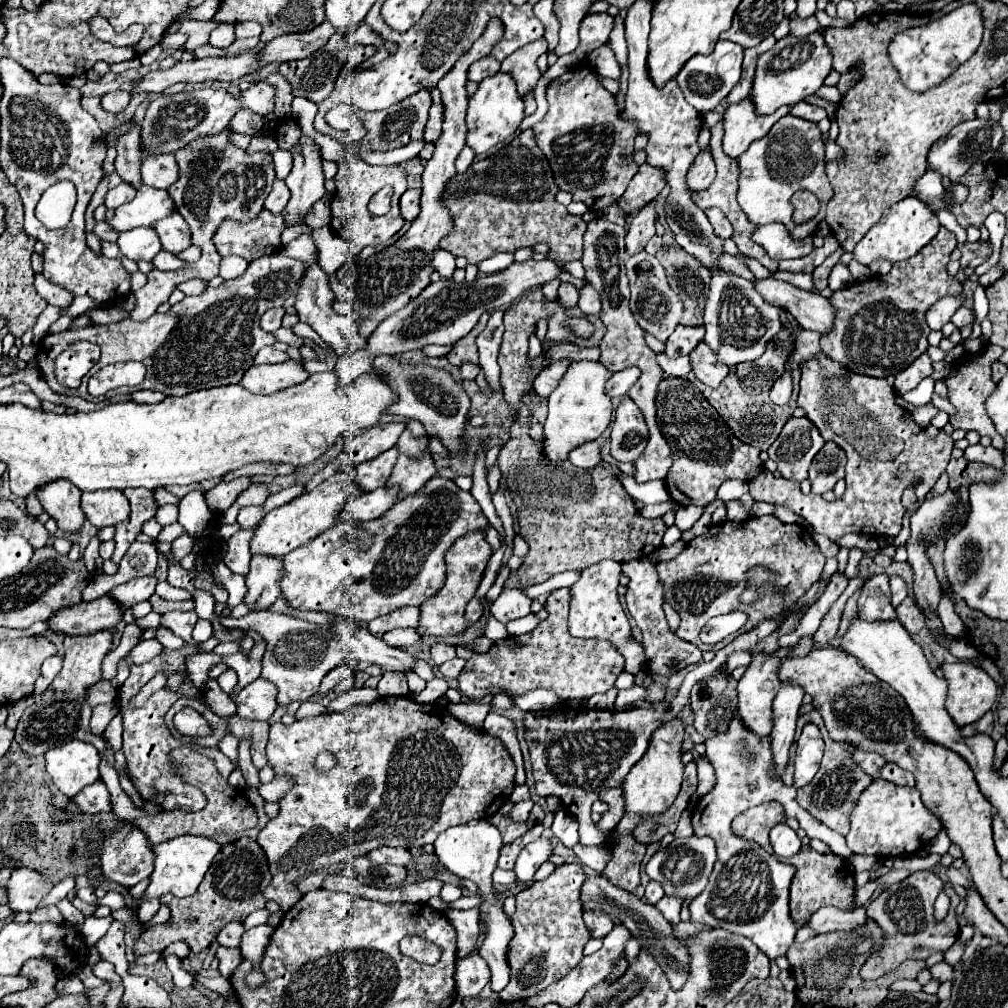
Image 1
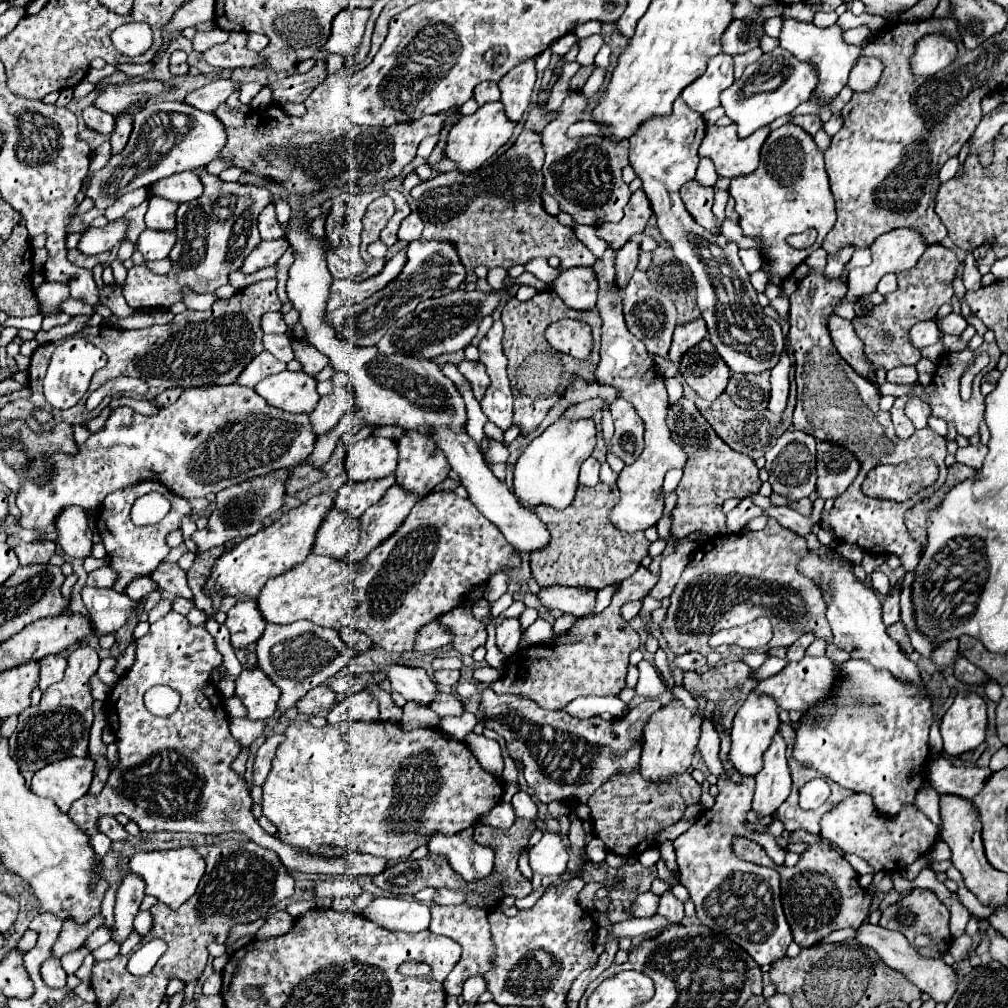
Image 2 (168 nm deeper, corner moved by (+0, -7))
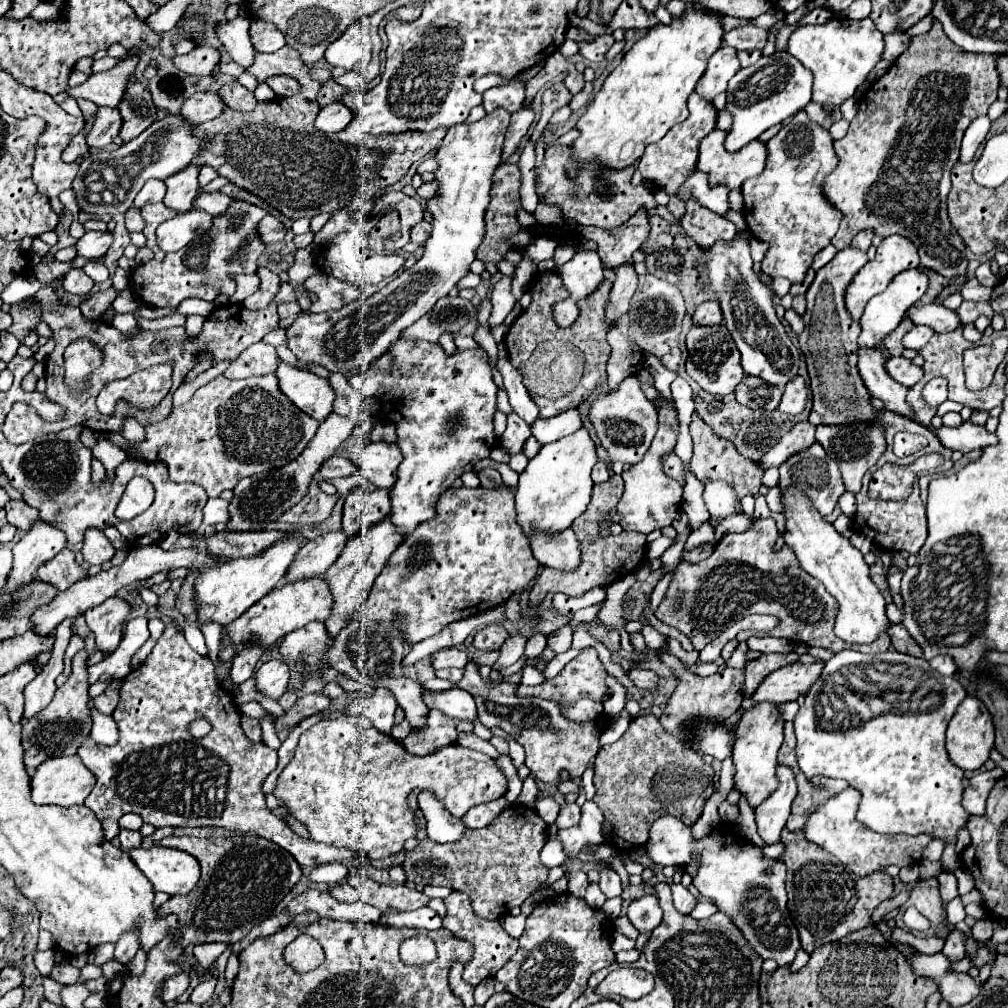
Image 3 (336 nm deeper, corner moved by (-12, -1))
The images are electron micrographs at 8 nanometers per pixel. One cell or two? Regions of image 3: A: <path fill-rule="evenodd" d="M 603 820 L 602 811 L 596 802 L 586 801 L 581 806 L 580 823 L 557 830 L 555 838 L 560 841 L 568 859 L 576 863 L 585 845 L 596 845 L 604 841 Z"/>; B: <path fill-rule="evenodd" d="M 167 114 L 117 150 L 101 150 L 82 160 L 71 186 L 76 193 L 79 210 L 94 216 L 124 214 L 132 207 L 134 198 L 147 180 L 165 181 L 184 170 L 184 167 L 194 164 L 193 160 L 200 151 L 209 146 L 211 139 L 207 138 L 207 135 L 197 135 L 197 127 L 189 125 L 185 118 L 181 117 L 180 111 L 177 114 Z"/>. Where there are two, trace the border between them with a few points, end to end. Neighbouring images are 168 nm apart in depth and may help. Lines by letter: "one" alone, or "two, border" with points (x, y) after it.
A: one
B: one

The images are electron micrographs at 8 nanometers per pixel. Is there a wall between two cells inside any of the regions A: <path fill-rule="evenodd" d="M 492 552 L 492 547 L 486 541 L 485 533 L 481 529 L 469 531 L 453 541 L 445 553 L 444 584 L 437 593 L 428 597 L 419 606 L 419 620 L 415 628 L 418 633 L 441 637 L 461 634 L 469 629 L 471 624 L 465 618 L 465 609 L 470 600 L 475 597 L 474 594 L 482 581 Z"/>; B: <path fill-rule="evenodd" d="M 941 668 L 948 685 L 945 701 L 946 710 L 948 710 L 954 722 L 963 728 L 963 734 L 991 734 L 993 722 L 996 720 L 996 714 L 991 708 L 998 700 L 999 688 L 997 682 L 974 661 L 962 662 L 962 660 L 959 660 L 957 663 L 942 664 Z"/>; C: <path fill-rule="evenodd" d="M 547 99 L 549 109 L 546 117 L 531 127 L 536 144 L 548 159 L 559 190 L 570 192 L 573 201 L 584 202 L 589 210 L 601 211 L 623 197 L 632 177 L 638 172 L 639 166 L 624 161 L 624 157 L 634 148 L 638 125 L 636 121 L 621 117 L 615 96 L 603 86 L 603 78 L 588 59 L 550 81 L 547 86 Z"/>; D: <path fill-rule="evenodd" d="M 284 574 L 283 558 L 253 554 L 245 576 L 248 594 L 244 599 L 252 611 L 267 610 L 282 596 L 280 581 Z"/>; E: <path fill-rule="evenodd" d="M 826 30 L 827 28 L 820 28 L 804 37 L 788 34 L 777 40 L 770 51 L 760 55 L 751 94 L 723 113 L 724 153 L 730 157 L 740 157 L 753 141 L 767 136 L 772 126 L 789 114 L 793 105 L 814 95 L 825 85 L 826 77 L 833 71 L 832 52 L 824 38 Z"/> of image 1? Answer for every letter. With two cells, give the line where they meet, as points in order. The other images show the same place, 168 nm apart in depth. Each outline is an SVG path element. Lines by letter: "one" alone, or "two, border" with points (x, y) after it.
A: one
B: two, border (991, 710), (988, 710), (977, 720), (968, 723), (963, 728)
C: one
D: one
E: two, border (749, 95), (752, 104), (760, 114), (770, 113), (783, 105), (789, 108)

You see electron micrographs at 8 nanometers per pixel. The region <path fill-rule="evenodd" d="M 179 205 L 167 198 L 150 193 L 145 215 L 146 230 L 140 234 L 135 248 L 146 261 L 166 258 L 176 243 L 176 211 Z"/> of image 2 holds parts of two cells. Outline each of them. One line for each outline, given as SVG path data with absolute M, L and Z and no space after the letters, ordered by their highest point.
M150 193L147 198L145 224L151 230L175 231L176 211L179 205L167 198Z
M146 230L140 234L135 248L142 253L146 261L159 261L166 258L176 243L176 231Z

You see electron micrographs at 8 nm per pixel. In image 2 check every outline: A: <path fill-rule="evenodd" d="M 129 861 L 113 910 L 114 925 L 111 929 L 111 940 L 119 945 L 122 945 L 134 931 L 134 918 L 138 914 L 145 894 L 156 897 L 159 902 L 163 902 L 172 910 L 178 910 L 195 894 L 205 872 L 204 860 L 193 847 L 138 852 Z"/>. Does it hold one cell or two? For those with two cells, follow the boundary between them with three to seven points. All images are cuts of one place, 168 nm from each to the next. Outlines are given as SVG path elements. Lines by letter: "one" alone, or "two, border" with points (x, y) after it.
A: two, border (126, 870), (131, 871), (141, 879), (144, 883), (143, 891), (145, 893)

